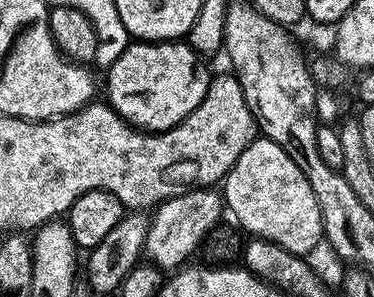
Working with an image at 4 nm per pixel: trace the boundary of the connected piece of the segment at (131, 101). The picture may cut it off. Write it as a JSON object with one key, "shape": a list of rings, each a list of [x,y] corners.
{"shape":[[[144,41],[134,42],[115,61],[115,65],[108,68],[109,75],[109,99],[108,106],[112,107],[130,127],[140,129],[145,133],[164,133],[180,127],[181,122],[203,101],[209,92],[211,74],[205,67],[201,67],[202,60],[199,58],[192,46],[185,41],[170,41],[168,43],[146,43]]]}

